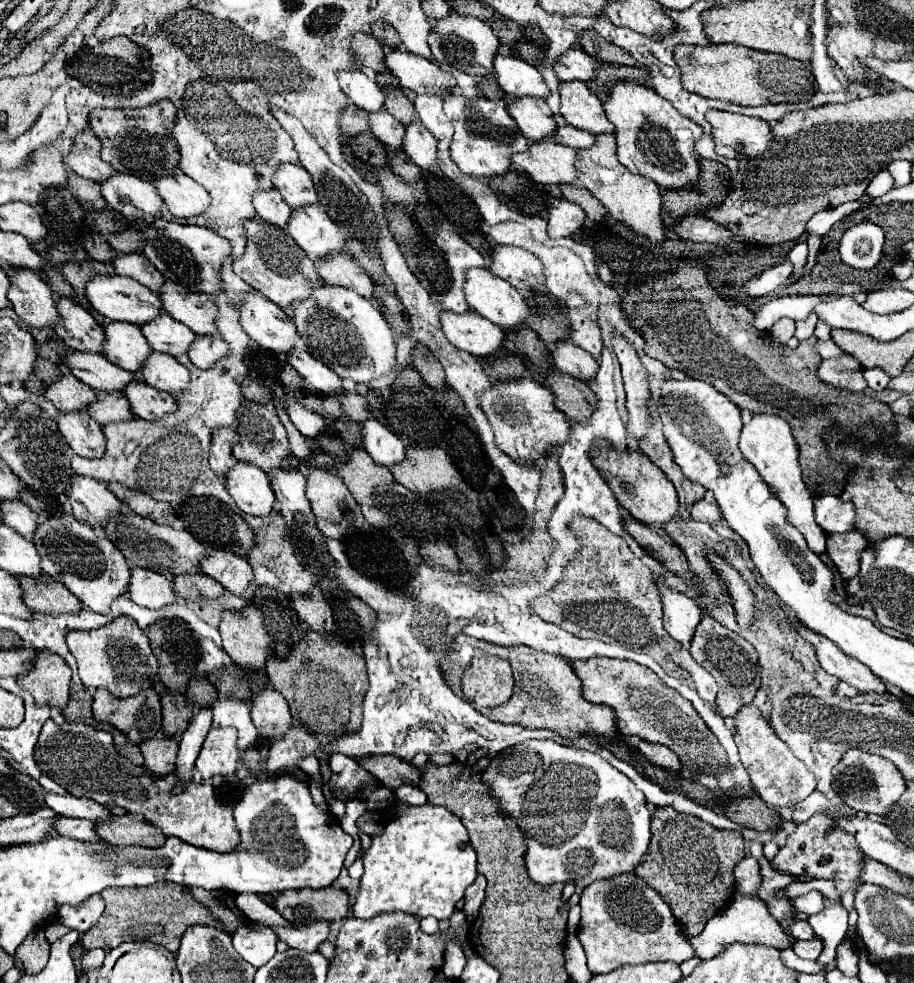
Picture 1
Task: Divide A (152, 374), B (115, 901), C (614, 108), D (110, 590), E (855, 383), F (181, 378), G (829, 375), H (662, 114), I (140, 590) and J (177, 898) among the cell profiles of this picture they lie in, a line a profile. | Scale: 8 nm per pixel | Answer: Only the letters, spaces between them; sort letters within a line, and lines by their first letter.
A F
B J
C H
D
E G
I

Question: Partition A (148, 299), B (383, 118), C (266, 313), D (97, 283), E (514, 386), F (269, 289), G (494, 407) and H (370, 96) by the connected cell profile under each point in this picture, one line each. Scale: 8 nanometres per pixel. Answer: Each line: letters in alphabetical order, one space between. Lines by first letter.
A D
B
C
E G
F
H

